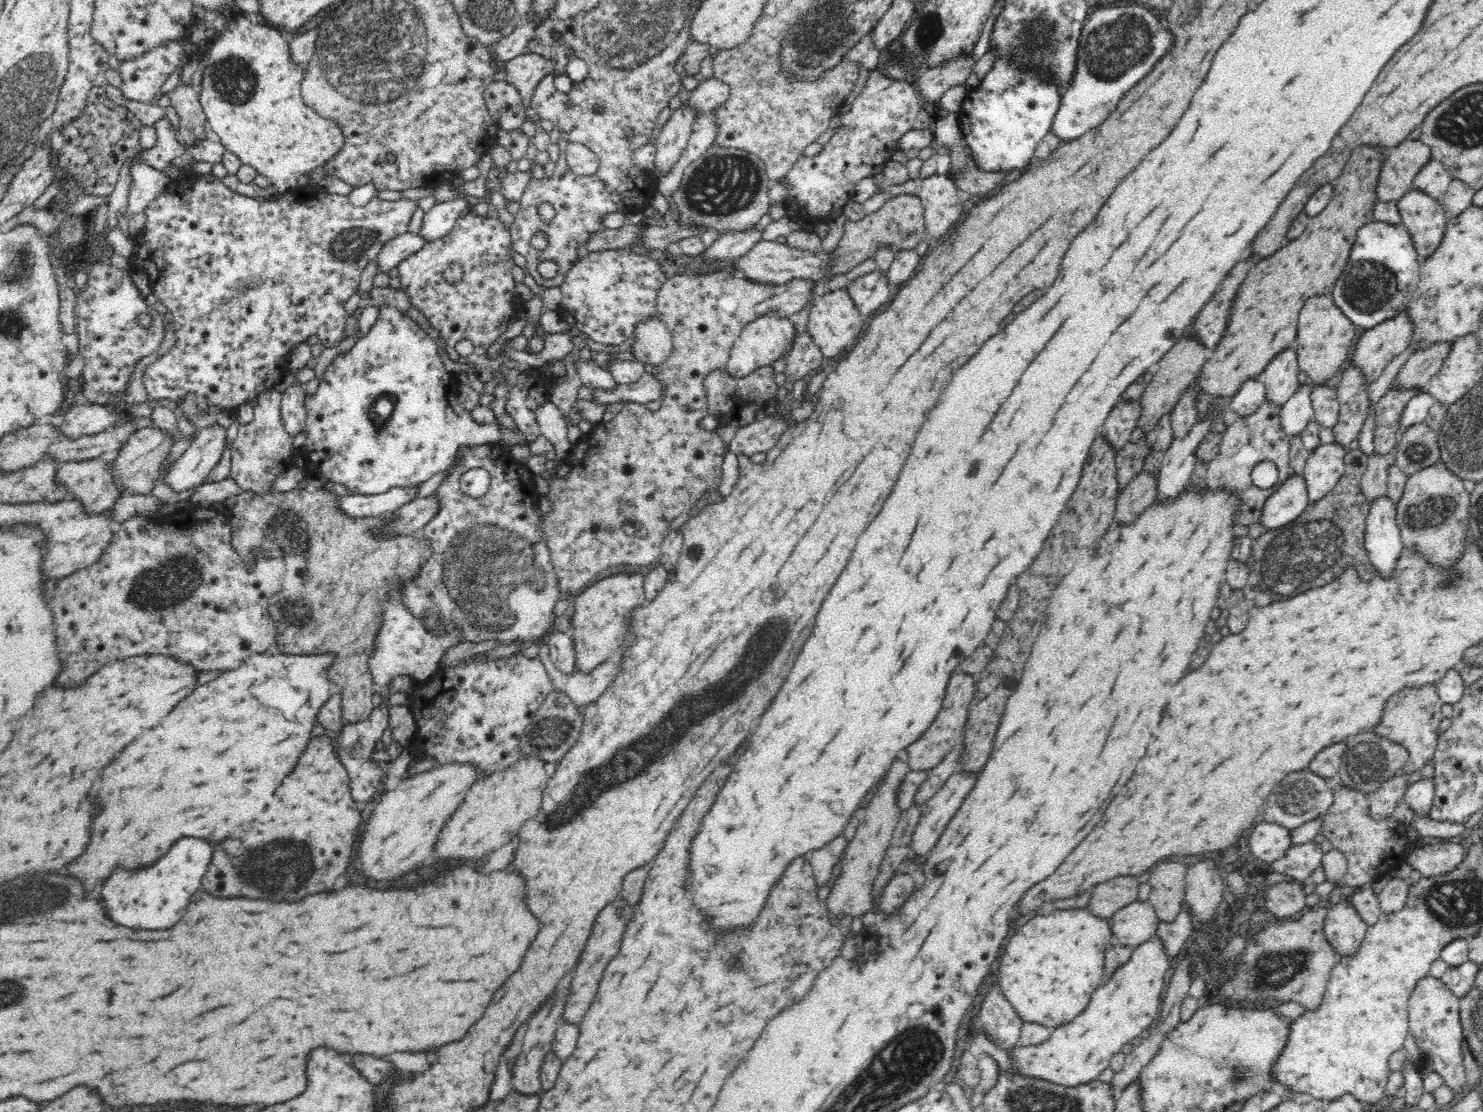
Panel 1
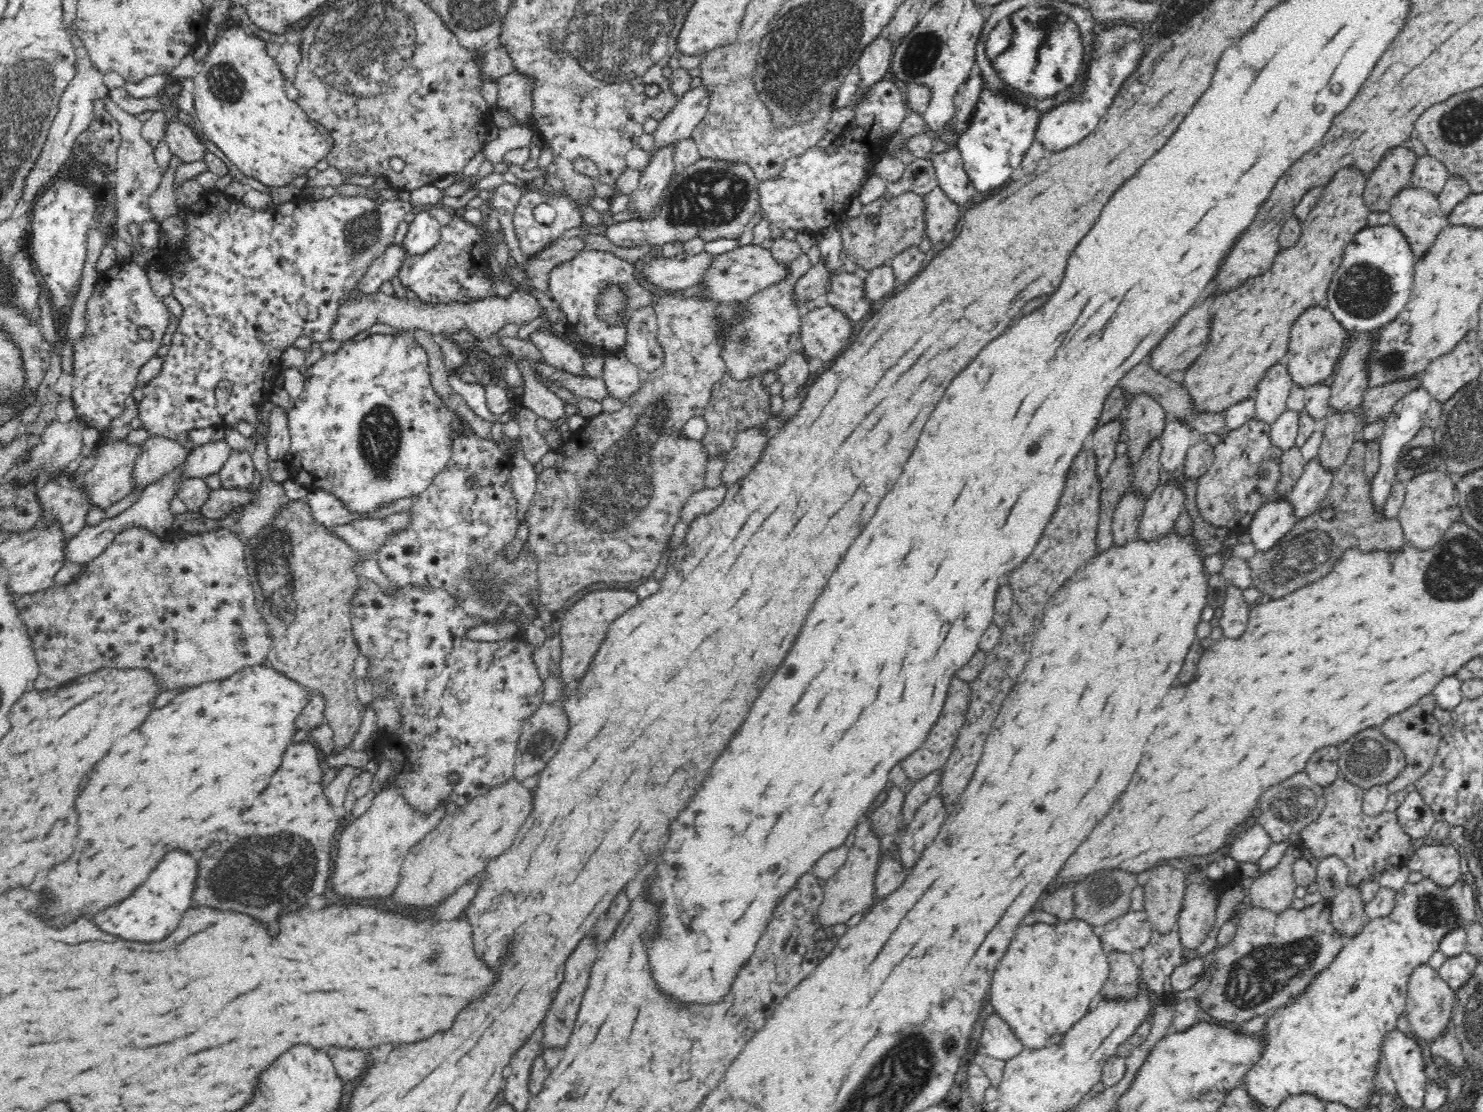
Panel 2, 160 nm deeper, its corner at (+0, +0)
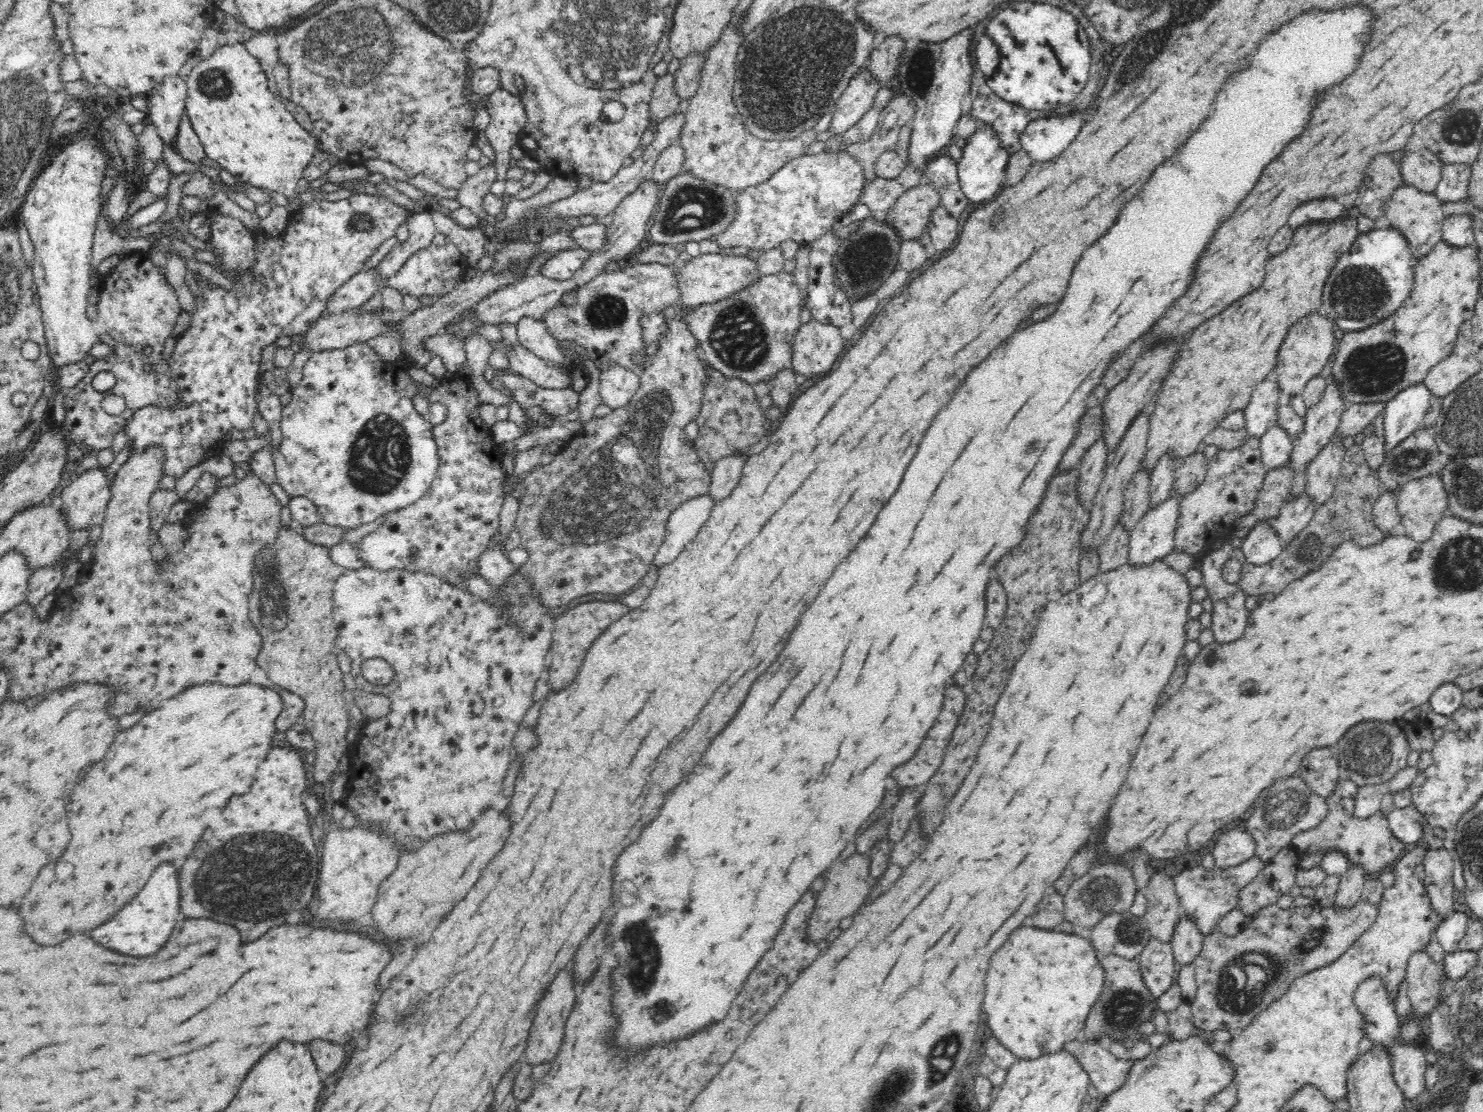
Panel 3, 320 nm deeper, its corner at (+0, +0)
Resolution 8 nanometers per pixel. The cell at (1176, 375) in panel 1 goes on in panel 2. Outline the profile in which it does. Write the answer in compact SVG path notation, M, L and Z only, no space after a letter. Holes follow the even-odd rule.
M1140 393L1128 406L1126 414L1126 459L1134 468L1144 449L1154 440L1160 438L1166 426L1166 414L1162 406L1148 394Z

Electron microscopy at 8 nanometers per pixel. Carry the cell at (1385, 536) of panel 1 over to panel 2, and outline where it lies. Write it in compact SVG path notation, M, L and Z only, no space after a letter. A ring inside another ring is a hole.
M1422 386L1410 389L1408 392L1392 406L1392 410L1388 413L1388 417L1384 420L1385 430L1380 445L1380 468L1376 472L1373 480L1369 482L1371 487L1371 499L1374 501L1375 506L1377 506L1377 512L1379 512L1380 517L1384 509L1384 502L1390 494L1392 485L1395 484L1395 474L1397 473L1396 466L1399 458L1400 452L1406 448L1406 444L1412 440L1412 437L1420 431L1423 427L1422 416L1428 412L1430 408L1430 403L1432 402L1433 396Z

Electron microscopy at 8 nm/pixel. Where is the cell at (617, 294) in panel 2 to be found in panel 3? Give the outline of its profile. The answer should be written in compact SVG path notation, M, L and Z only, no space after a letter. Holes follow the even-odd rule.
M658 263L629 264L616 271L605 270L588 284L576 288L572 292L572 298L575 298L572 305L560 301L541 320L564 355L562 364L549 361L546 364L558 367L566 374L578 369L584 371L583 356L592 361L599 372L605 371L610 365L618 365L639 374L643 370L639 356L646 348L641 327L642 318L662 314L681 300L678 297L674 266ZM565 341L576 343L584 349L586 355L576 355L571 350L566 350L563 348Z

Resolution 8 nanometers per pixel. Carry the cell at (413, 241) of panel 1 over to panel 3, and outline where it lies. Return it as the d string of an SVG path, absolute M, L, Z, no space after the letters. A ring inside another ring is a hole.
M372 269L356 273L327 301L322 317L336 316L358 309L384 286L385 280L374 277Z

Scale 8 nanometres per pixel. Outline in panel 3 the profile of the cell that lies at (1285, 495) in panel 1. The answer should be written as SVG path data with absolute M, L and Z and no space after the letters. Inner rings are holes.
M1260 521L1243 538L1241 550L1246 559L1245 563L1251 566L1264 566L1276 560L1277 556L1283 551L1284 544L1274 533L1273 527Z

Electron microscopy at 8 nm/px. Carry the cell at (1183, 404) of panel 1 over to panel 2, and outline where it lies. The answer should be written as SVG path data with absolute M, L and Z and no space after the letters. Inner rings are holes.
M1168 421L1160 436L1160 468L1166 472L1176 473L1186 463L1187 452L1191 447L1191 426L1178 421Z

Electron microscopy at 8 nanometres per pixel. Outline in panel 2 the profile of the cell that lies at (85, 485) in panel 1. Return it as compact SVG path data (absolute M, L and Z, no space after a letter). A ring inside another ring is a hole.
M62 472L62 476L48 480L36 494L36 501L42 509L39 523L56 523L66 542L83 529L86 514L91 509L88 495L72 480L70 475Z

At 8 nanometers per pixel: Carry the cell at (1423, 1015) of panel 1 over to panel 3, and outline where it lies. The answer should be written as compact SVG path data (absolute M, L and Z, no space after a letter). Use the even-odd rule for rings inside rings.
M1423 950L1409 958L1407 965L1407 996L1412 1014L1426 1020L1427 1015L1440 1002L1440 972L1438 964Z

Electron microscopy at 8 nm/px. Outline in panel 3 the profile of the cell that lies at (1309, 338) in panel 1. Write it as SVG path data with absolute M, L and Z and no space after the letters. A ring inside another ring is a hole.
M1312 312L1306 318L1302 318L1292 330L1286 334L1286 340L1278 354L1276 364L1276 383L1278 389L1286 400L1290 396L1298 396L1306 386L1306 382L1322 372L1322 368L1328 364L1329 358L1334 355L1334 344L1336 344L1336 327L1332 320L1322 318L1320 314Z

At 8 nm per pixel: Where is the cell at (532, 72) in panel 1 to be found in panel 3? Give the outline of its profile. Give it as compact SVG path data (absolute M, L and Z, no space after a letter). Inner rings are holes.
M496 89L486 101L484 109L489 114L485 135L493 149L497 178L504 179L512 147L519 142L519 134L527 122L527 112L520 96L512 95L506 89Z

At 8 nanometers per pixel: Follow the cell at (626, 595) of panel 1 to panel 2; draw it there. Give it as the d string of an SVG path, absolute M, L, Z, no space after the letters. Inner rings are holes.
M599 590L589 592L584 598L576 601L568 611L558 618L560 626L558 635L560 638L561 656L558 660L558 671L562 682L567 685L573 685L584 676L588 670L588 664L592 662L598 646L606 638L608 626L622 616L628 608L638 604L638 597L635 591L624 590Z

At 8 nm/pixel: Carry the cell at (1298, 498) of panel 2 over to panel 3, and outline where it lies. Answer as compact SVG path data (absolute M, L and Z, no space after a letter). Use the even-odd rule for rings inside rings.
M1306 494L1284 504L1272 522L1274 533L1278 535L1280 542L1287 545L1294 540L1294 537L1309 525L1315 511Z

